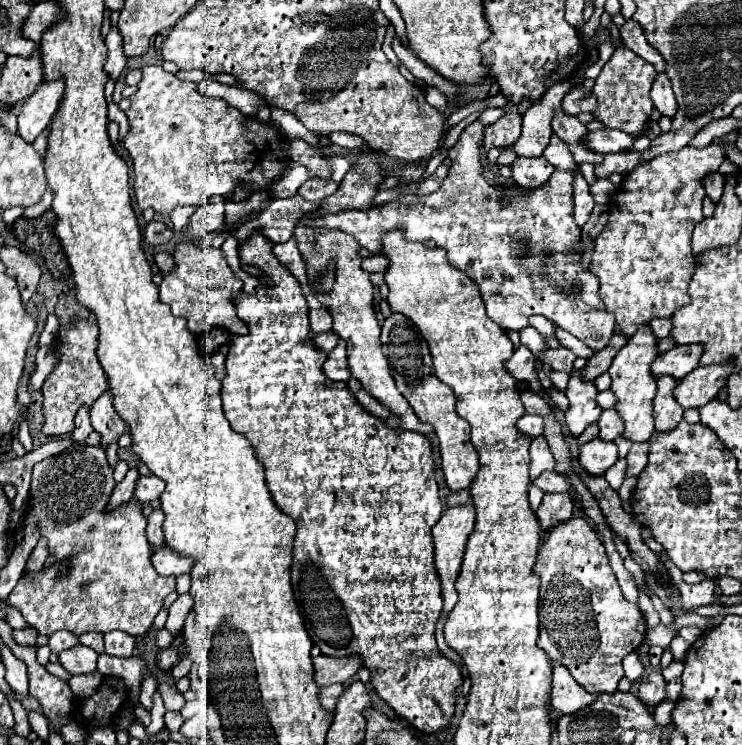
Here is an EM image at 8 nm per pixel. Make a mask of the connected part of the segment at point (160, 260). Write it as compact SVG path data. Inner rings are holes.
M167 252L155 254L154 260L162 271L169 272L175 267L172 255Z

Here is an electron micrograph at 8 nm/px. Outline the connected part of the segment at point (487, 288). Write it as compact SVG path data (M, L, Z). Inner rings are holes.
M475 121L461 133L457 145L449 151L449 157L453 159L453 167L449 169L449 175L445 177L439 191L427 197L417 197L417 195L399 197L399 199L393 199L389 203L383 203L383 205L377 205L365 211L339 211L339 213L323 215L323 217L303 215L299 223L305 223L307 227L327 227L327 229L339 229L343 233L349 233L359 241L361 247L369 249L371 253L381 253L383 233L401 229L401 227L403 227L405 239L409 241L433 239L437 247L443 247L447 251L451 265L465 271L477 283L489 319L493 319L501 329L521 331L523 327L529 325L527 319L531 315L543 315L555 321L559 327L563 327L571 335L575 335L589 349L601 351L603 347L607 347L613 335L615 317L607 313L603 307L603 301L599 297L599 279L591 275L589 269L583 269L579 255L573 253L573 245L577 245L581 239L581 229L575 225L575 219L573 219L573 177L575 175L571 171L555 169L555 173L543 187L537 187L533 191L505 189L505 193L509 195L509 205L507 205L501 193L495 187L491 187L481 175L483 161L481 161L479 143L483 139L483 129L485 125L481 121ZM519 239L521 241L525 239L527 249L545 249L545 253L525 255L523 259L515 257L515 245Z

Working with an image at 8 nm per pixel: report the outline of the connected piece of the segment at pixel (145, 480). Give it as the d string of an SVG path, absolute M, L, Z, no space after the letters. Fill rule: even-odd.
M147 475L147 477L139 477L137 479L137 483L135 483L135 499L139 501L139 503L149 503L149 501L153 501L153 499L159 499L159 495L163 493L163 487L165 487L165 483L159 479L159 477L155 477L155 475Z

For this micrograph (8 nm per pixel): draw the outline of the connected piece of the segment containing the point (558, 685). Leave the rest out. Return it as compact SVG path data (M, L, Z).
M553 665L553 681L551 681L551 705L561 715L575 715L583 707L591 705L595 701L595 695L583 691L575 679L571 679L571 673L563 669L563 665Z

